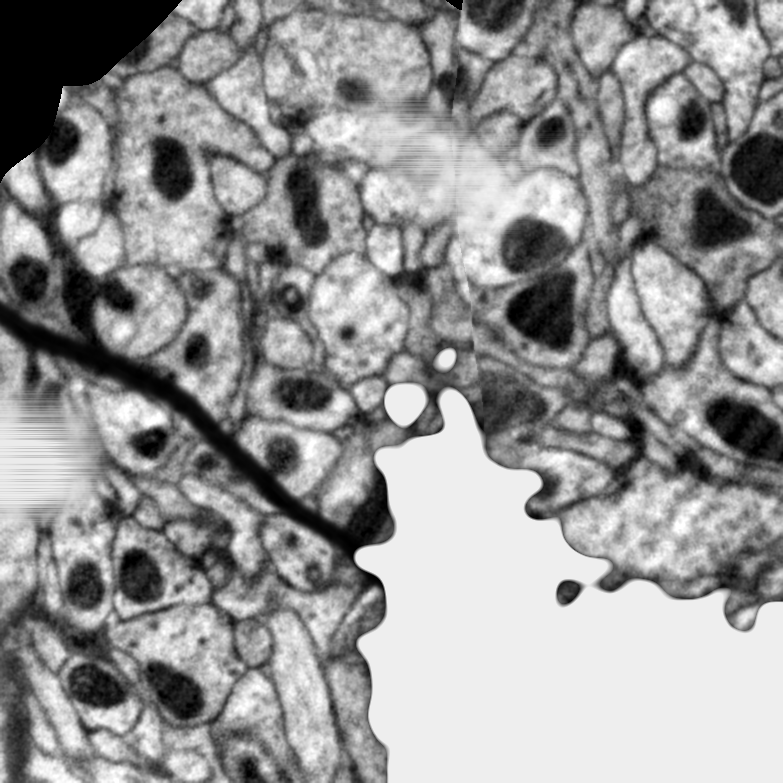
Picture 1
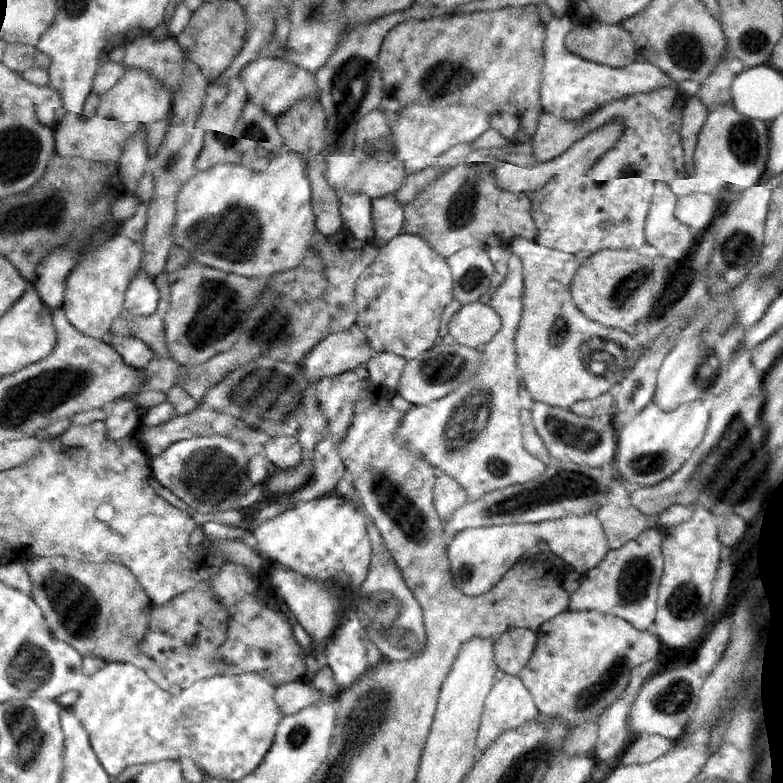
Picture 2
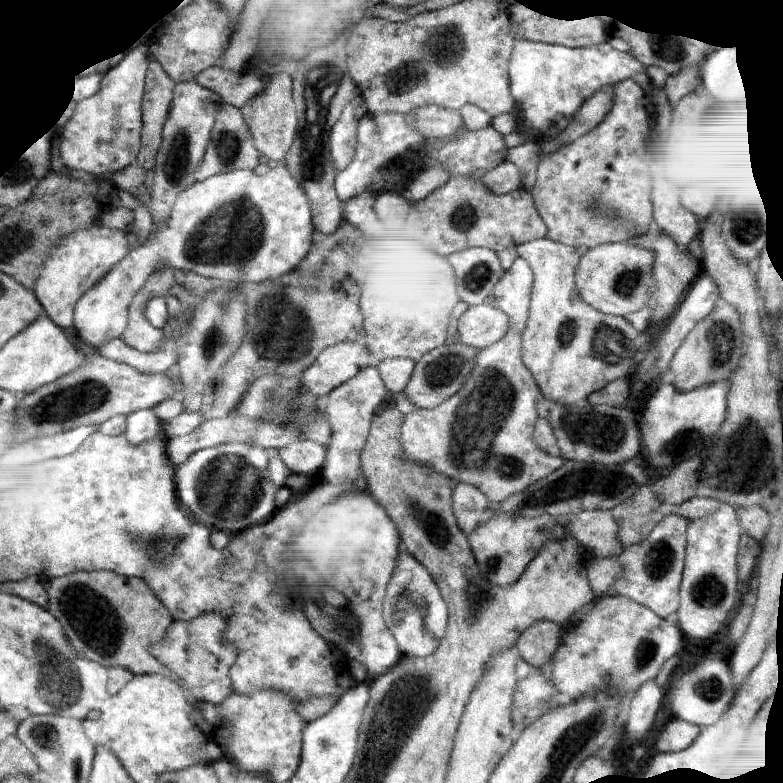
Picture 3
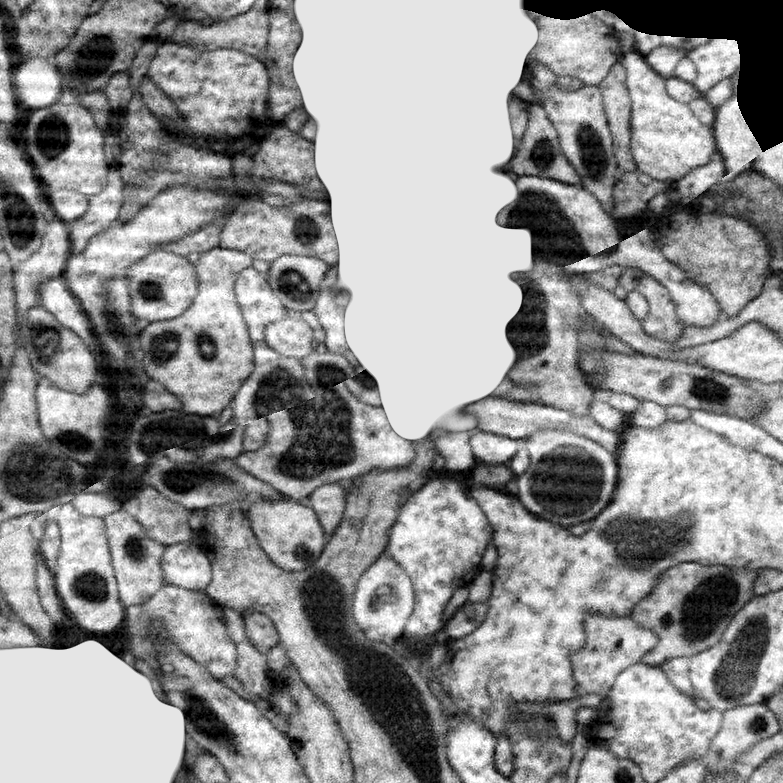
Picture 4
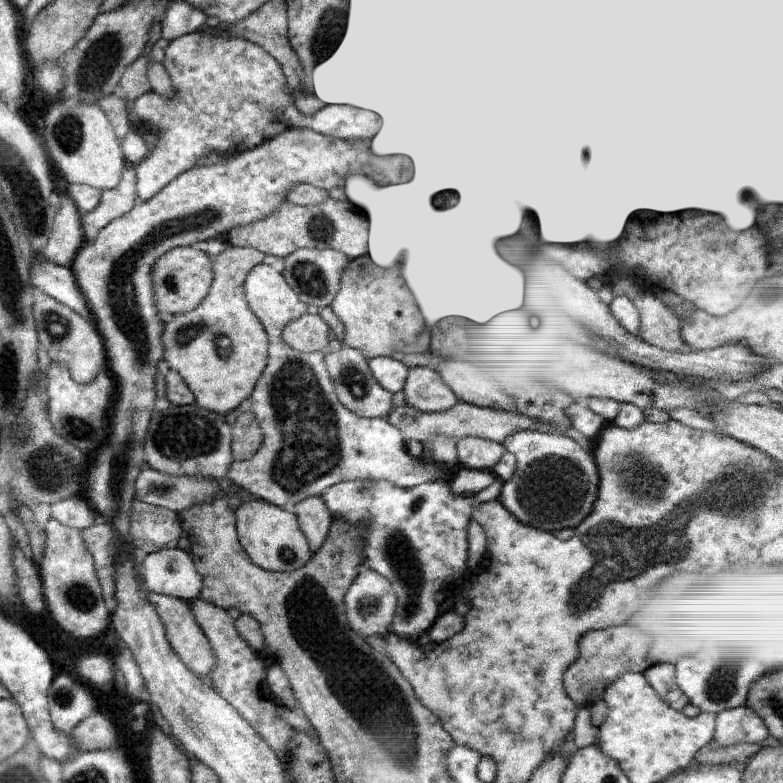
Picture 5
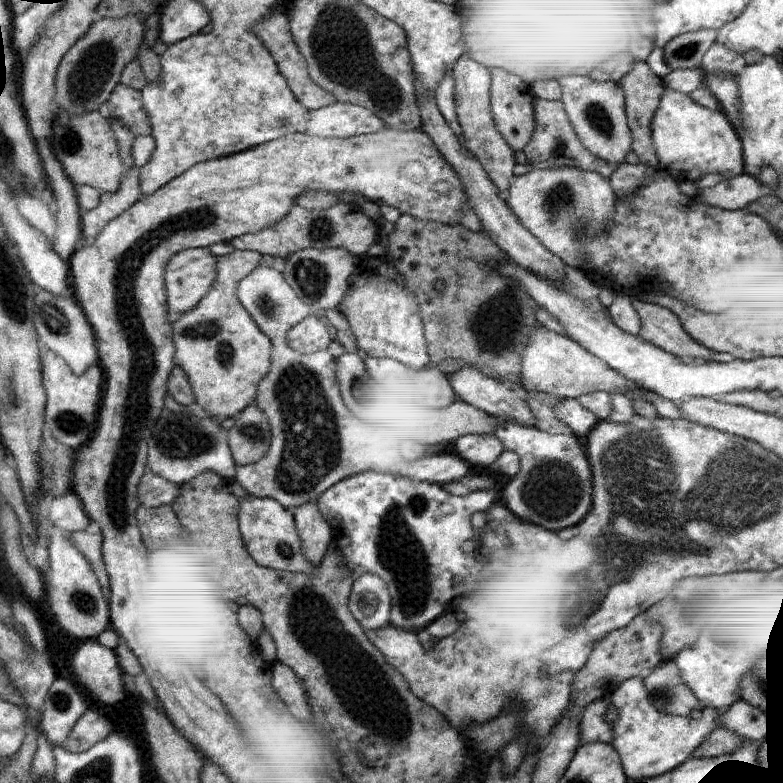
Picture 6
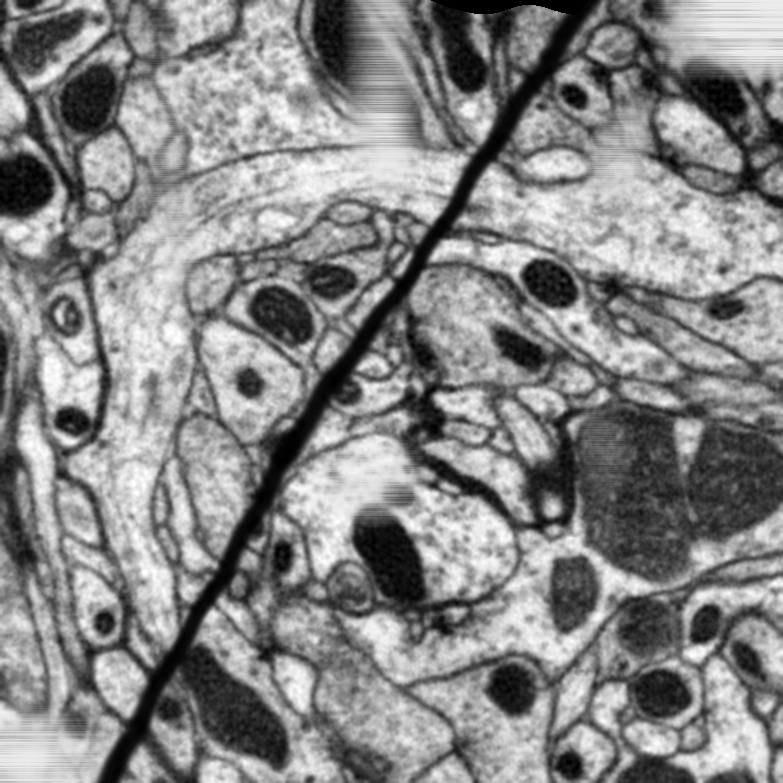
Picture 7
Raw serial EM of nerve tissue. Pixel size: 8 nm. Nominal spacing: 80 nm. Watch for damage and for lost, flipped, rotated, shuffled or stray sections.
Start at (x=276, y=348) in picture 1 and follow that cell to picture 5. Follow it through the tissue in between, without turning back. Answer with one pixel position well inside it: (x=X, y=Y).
(x=309, y=333)

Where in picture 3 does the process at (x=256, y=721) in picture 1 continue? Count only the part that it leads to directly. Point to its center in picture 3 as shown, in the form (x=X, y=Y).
(x=533, y=696)

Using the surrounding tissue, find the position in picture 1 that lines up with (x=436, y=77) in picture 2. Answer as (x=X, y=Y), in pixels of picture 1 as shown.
(x=373, y=91)

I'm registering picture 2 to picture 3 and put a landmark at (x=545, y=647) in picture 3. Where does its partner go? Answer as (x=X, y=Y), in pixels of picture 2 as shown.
(x=519, y=652)

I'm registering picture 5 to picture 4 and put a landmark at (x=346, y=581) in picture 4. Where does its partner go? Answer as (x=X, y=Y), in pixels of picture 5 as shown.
(x=332, y=588)

